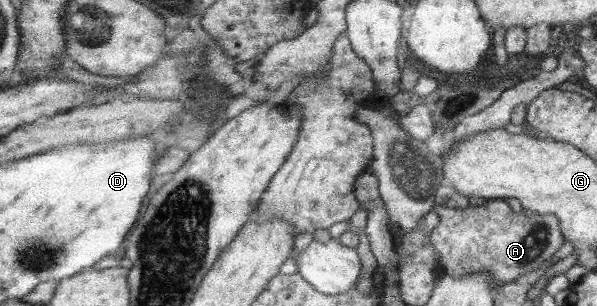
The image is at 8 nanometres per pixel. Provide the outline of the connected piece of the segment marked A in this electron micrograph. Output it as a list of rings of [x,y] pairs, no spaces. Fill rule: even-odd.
[[[487,199],[481,207],[470,205],[467,209],[448,209],[434,204],[433,210],[441,222],[431,231],[430,244],[438,253],[440,267],[453,278],[485,272],[493,278],[494,287],[507,284],[541,267],[544,261],[550,261],[564,243],[559,220],[555,216],[533,213],[531,217],[527,217],[523,213],[515,214],[505,199]]]

